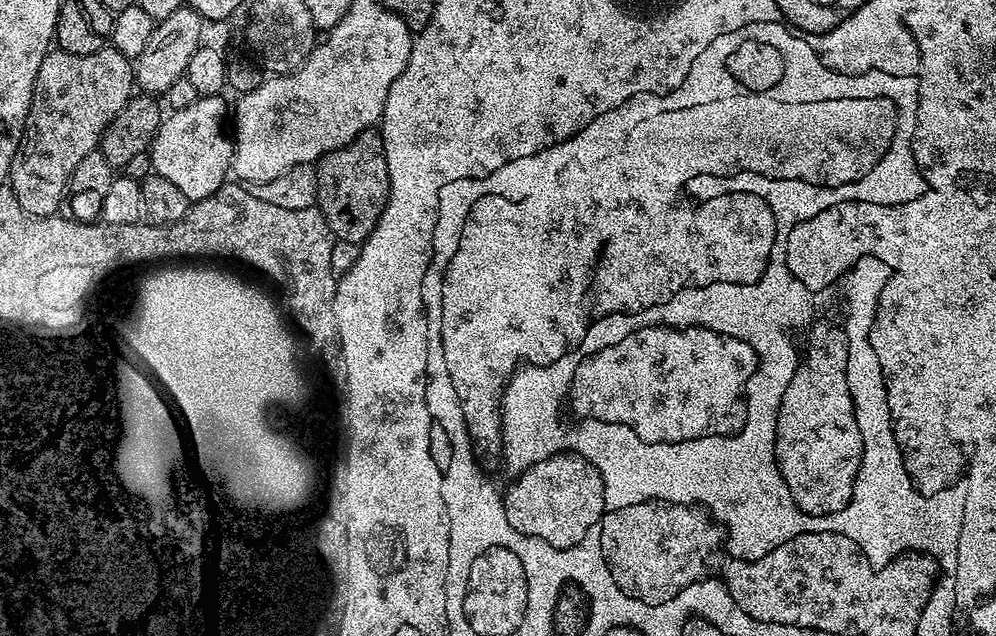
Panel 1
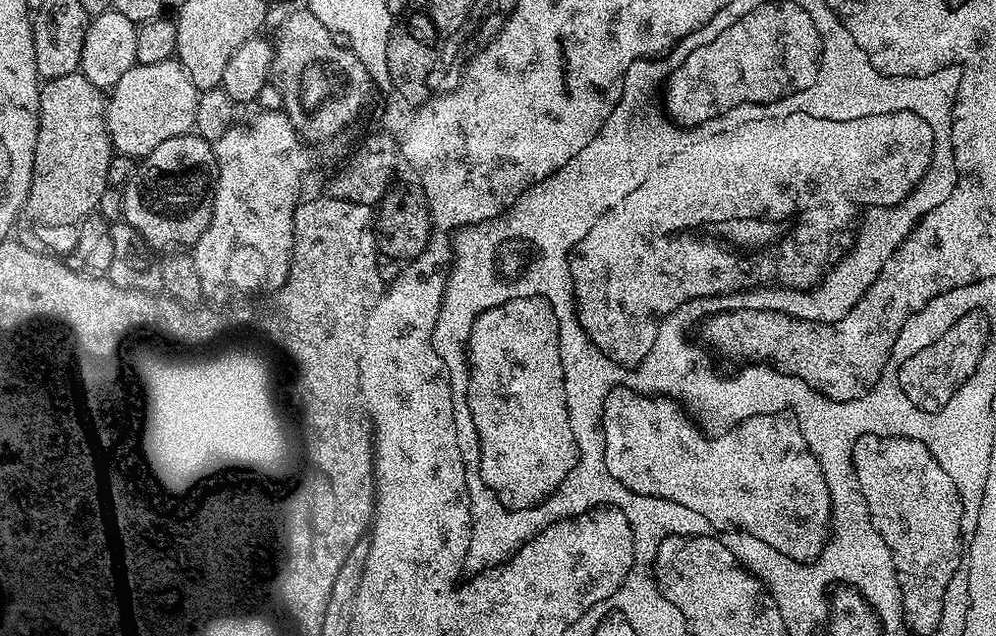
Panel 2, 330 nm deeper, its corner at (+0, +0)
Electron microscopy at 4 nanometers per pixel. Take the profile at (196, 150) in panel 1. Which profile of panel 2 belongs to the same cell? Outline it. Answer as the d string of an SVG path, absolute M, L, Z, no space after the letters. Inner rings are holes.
M195 134L166 138L158 150L143 157L142 166L123 189L123 219L154 250L187 249L199 240L212 217L216 174L216 150L209 141Z

